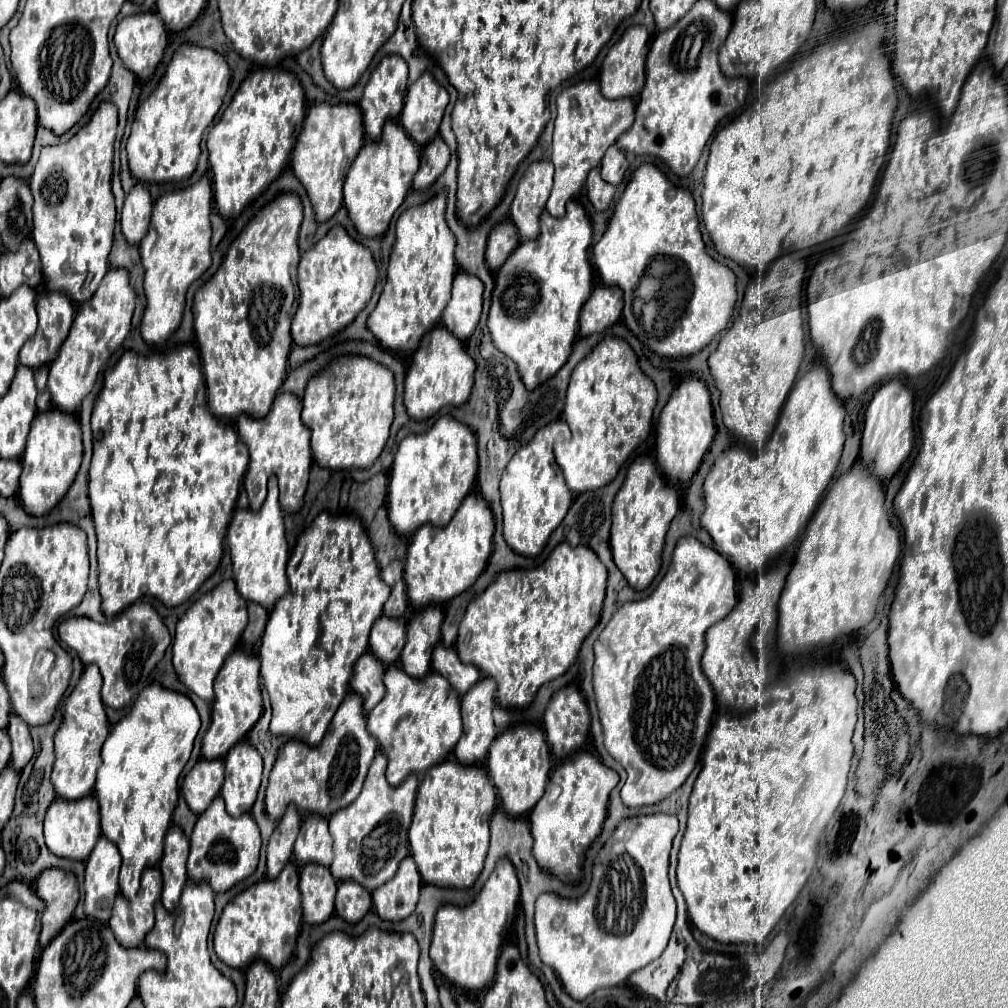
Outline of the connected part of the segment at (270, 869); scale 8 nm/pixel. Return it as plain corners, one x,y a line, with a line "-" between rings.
289,805
289,809
285,811
285,817
281,817
267,845
267,877
269,879
275,879
281,873
283,865
291,861
293,843
297,839
299,827
301,827
301,815
297,813
297,809
293,809
293,805

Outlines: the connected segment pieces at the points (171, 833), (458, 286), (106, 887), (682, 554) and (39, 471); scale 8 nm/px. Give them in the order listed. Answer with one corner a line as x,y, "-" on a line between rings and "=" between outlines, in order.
171,825
165,835
165,849
159,861
159,869
163,875
163,905
169,911
175,911
181,891
187,881
187,855
189,855
189,841
179,825
=
465,271
453,279
453,293
443,311
443,325
459,339
467,341
479,323
483,303
483,283
=
101,835
87,859
85,871
85,913
89,917
99,921
109,919
113,899
119,889
119,867
121,855
117,853
117,845
105,841
105,837
=
691,535
677,541
671,565
657,589
641,601
625,603
595,643
593,687
609,755
623,765
627,781
621,799
627,807
655,805
673,793
693,771
715,713
715,693
701,669
705,631
721,621
737,603
735,573
725,557
=
59,409
37,413
33,417
33,425
27,437
27,447
21,457
23,473
21,473
19,499
23,501
25,509
33,515
49,513
71,487
79,471
81,457
83,457
83,445
81,445
79,421
71,413
61,413

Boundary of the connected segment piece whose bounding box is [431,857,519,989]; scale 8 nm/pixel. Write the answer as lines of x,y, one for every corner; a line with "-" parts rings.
507,857
497,861
493,873
473,903
459,907
445,903
437,909
431,941
431,959
435,967
463,989
483,989
495,977
495,965
501,949
501,931
507,917
513,915
519,899
519,881
513,863

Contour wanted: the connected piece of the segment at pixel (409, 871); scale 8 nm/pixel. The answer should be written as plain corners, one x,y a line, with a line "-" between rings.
405,857
395,877
381,885
381,889
373,891
373,909
381,919
401,921
409,917
419,901
419,889
423,881
417,873
417,865
413,857

